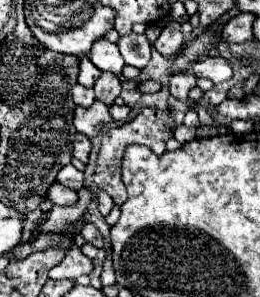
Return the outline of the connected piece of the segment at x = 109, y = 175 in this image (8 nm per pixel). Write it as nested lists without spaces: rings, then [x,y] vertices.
[[[145,107],[133,121],[117,127],[117,129],[109,129],[103,137],[103,143],[101,143],[101,151],[99,151],[99,159],[97,159],[97,169],[95,169],[95,183],[107,191],[115,205],[121,205],[123,201],[127,201],[127,191],[125,191],[125,185],[121,181],[121,159],[125,155],[125,149],[133,143],[137,145],[148,146],[152,151],[161,155],[165,153],[165,141],[173,135],[173,129],[169,125],[175,125],[173,121],[173,115],[167,111],[159,111],[155,107]]]

